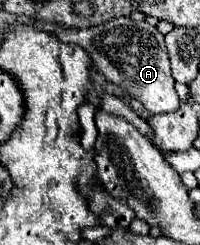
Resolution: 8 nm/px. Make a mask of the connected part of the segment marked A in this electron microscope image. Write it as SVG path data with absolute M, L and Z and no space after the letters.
M122 16L94 28L54 30L52 34L66 44L82 46L90 56L92 68L112 84L120 86L130 98L136 98L150 114L168 114L180 108L180 100L174 90L174 78L170 72L168 50L164 46L164 36L156 30L156 26L144 20L136 22L128 16Z

